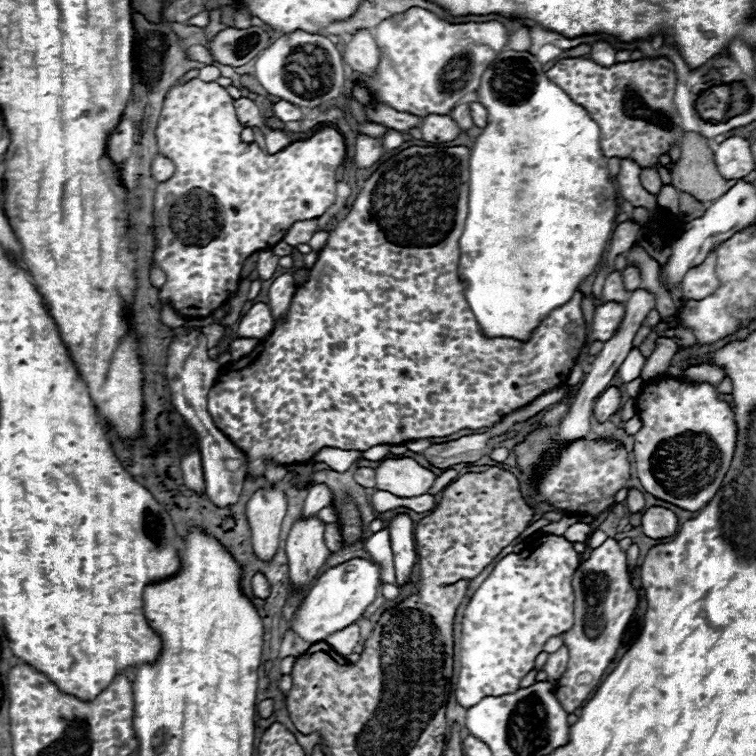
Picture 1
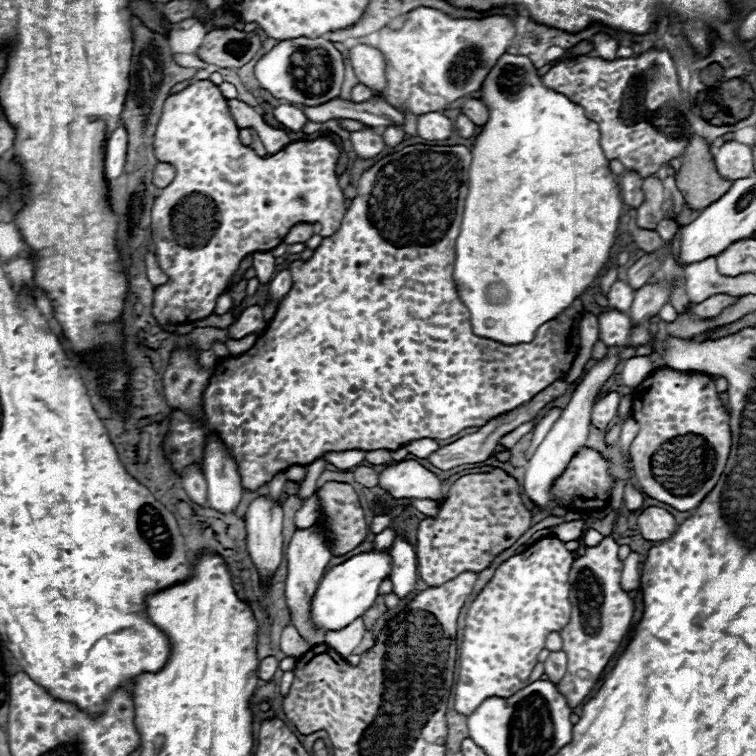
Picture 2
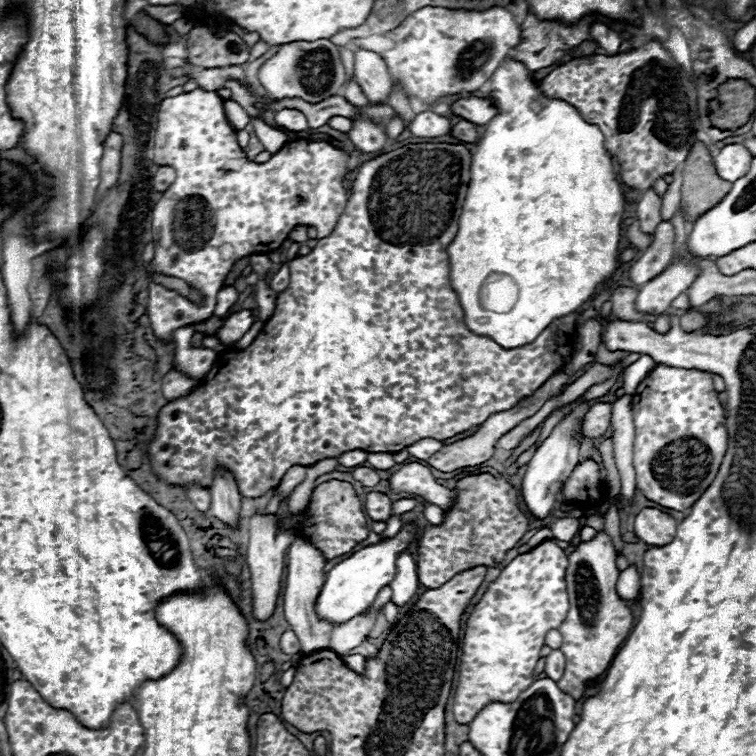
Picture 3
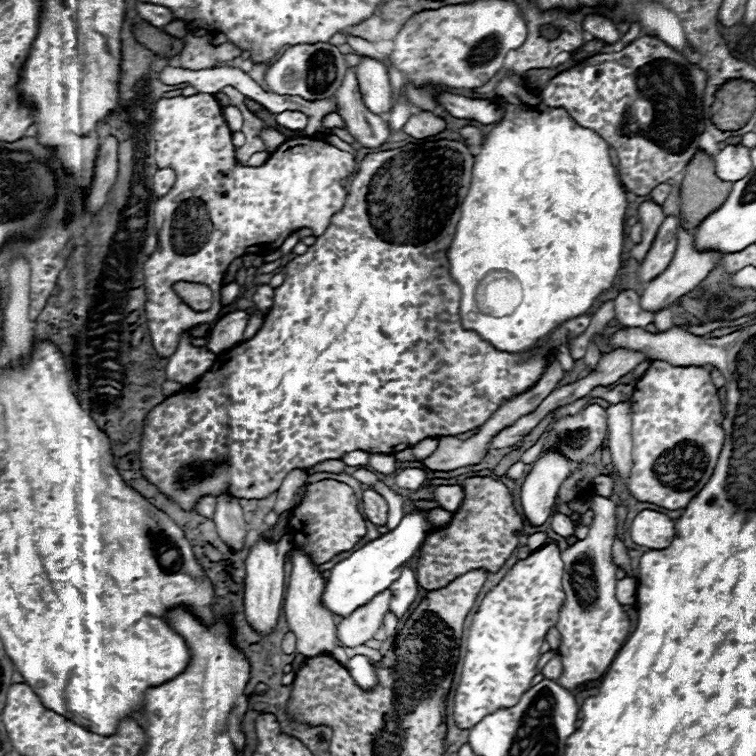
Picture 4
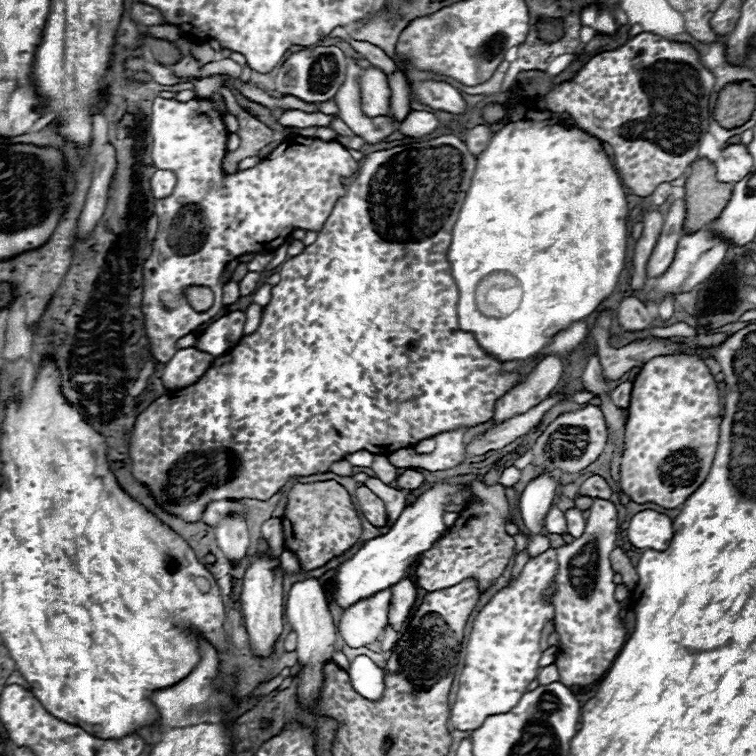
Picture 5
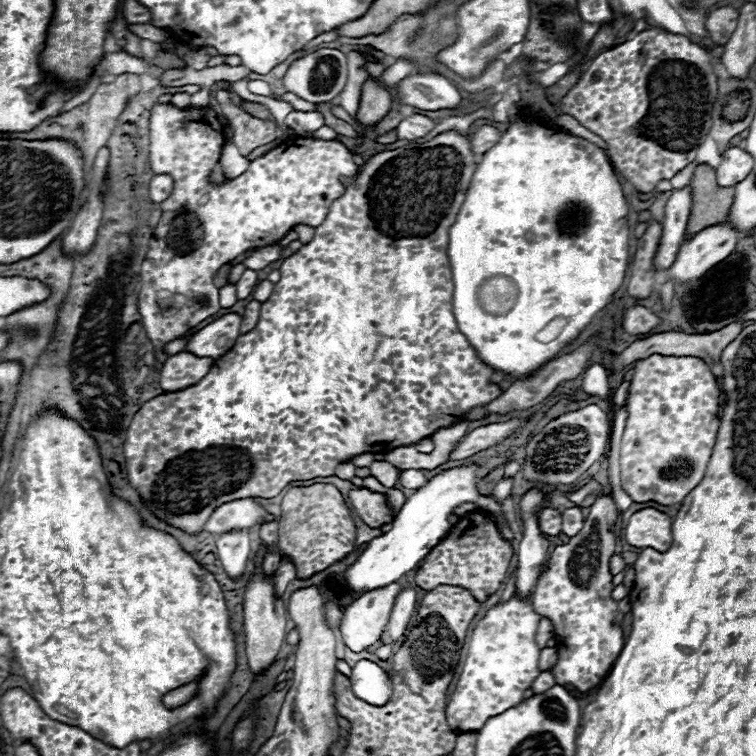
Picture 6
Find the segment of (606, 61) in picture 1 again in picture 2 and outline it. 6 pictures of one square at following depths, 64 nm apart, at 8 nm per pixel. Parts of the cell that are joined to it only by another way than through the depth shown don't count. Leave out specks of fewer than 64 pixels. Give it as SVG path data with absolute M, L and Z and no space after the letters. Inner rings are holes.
M596 34L592 38L592 44L594 44L594 50L592 50L594 56L604 58L604 60L614 60L616 58L618 42L614 38L610 38L608 34Z

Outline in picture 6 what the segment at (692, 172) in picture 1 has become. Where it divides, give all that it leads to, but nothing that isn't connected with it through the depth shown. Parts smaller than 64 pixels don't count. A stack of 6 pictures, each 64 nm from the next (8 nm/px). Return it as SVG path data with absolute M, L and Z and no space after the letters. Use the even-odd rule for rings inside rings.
M698 164L690 180L692 188L692 210L686 224L686 234L694 236L696 232L726 222L728 210L734 200L734 188L718 186L716 172L708 164Z

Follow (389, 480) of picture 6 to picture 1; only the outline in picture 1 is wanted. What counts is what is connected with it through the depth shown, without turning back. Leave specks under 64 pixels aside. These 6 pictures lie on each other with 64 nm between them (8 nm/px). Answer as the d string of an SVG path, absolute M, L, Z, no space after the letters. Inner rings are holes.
M378 444L378 446L370 448L370 450L366 450L364 458L366 460L384 460L390 454L390 448L392 448L390 444Z

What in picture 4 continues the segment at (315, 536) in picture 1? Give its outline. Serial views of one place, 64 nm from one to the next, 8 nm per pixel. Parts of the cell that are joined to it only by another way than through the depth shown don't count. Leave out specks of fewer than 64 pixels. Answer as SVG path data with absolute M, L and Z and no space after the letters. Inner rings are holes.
M296 546L292 548L290 562L292 562L292 574L290 574L286 596L284 596L284 616L286 616L290 630L298 638L296 652L306 658L318 656L322 652L332 652L336 646L336 624L334 624L330 612L326 612L326 608L322 608L322 604L320 604L320 598L324 592L324 578L318 570L318 564L314 564L310 560L310 556Z

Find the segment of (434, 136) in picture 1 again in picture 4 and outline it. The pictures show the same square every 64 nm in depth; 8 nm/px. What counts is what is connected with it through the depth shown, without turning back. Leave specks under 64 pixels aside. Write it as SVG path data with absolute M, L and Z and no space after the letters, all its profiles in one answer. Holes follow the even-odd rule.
M420 112L410 116L410 120L404 124L404 132L412 138L428 138L428 136L436 136L446 128L446 122L438 116L434 116L432 112Z

